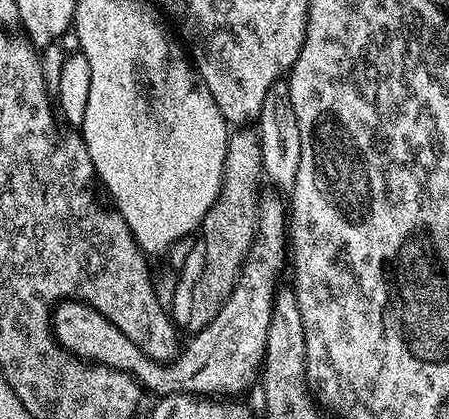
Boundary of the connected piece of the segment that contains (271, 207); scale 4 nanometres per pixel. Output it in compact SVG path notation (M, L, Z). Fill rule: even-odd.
M264 192L259 198L258 229L238 284L216 317L194 334L187 346L182 346L173 361L157 367L92 305L70 299L58 302L51 310L51 334L57 344L92 364L131 374L144 390L152 389L155 395L227 395L223 393L243 393L251 384L255 385L260 380L266 355L270 316L273 315L276 290L281 285L279 276L283 273L283 264L289 261L289 209L278 192L270 192Z

